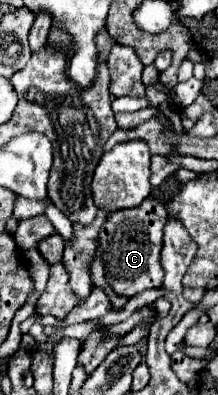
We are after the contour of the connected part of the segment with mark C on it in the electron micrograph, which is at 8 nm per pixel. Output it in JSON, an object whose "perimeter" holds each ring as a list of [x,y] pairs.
{"perimeter":[[[154,196],[146,198],[140,206],[112,212],[108,222],[98,234],[102,248],[112,248],[112,256],[104,262],[112,262],[112,290],[122,296],[134,296],[148,288],[158,288],[158,276],[164,276],[160,264],[162,250],[162,226],[168,218],[166,206],[160,204]]]}

